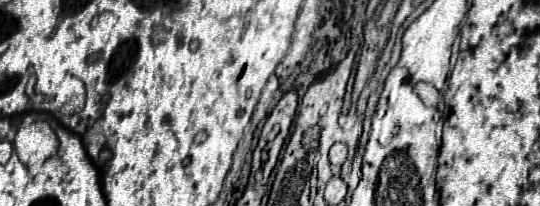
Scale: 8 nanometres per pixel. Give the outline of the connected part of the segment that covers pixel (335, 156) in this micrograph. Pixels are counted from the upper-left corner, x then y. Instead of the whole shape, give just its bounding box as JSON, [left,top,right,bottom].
[329,142,347,177]

